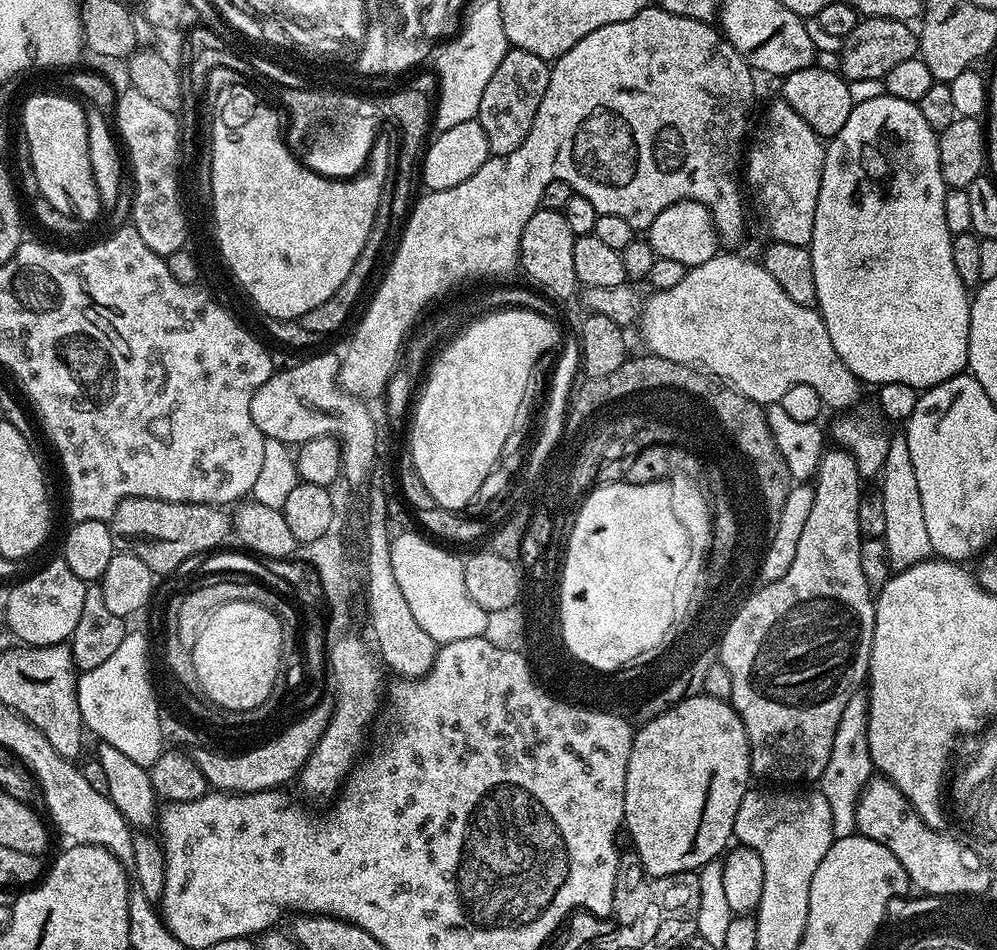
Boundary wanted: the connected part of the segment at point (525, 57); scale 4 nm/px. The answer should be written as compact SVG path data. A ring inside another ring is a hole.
M509 47L502 62L498 62L498 70L494 70L490 82L486 82L486 90L482 90L482 102L475 118L482 126L492 156L509 156L522 146L526 134L530 134L530 126L534 126L534 114L538 114L538 105L549 82L549 61L521 48Z

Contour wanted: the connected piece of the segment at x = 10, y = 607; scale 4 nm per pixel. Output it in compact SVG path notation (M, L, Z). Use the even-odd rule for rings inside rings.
M56 558L9 590L4 600L4 620L21 645L41 648L63 643L74 634L74 626L78 626L78 618L82 618L87 589L85 580L78 578L64 559Z

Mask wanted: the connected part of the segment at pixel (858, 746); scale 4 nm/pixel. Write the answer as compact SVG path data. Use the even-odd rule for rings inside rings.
M857 694L846 702L838 730L834 730L834 746L830 750L830 762L818 781L819 791L826 796L833 815L833 834L836 838L851 836L856 832L856 802L861 788L873 775L874 765L868 745L868 701Z

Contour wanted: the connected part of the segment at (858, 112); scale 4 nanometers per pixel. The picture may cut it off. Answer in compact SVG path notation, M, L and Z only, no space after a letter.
M883 94L861 104L853 104L850 118L846 118L846 126L842 126L842 130L838 130L838 134L827 141L822 186L818 190L818 206L814 210L814 234L810 245L816 308L824 319L830 342L834 342L834 350L838 350L838 358L842 358L845 366L864 384L866 382L883 386L890 382L906 382L906 386L927 390L961 375L967 369L970 292L962 282L958 270L954 270L954 234L946 226L946 206L942 202L945 191L946 185L938 162L938 136L928 125L926 118L922 118L919 103L911 104L902 98Z

